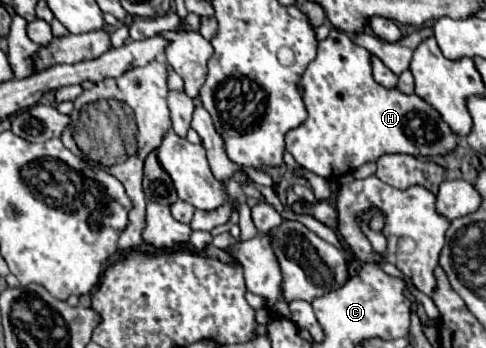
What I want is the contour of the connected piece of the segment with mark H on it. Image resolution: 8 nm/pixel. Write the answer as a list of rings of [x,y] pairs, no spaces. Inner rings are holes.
[[[332,28],[328,38],[318,44],[318,56],[310,62],[300,82],[304,90],[304,106],[308,118],[286,134],[286,150],[306,170],[332,180],[342,174],[350,174],[366,162],[376,162],[384,154],[410,154],[416,158],[446,156],[456,150],[460,136],[442,120],[442,116],[420,96],[404,94],[398,88],[384,88],[376,84],[370,68],[370,52],[352,44],[350,36]]]

